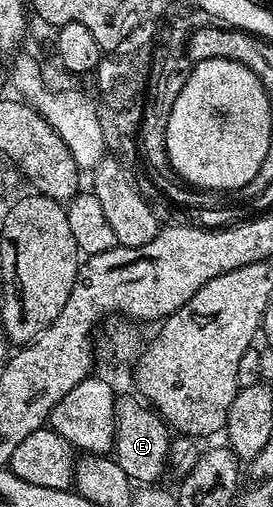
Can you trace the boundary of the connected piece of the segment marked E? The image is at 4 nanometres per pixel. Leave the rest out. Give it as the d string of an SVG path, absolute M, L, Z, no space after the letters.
M119 397L114 404L114 449L113 457L124 468L134 484L154 484L162 473L167 473L170 460L172 430L157 410L145 401Z

